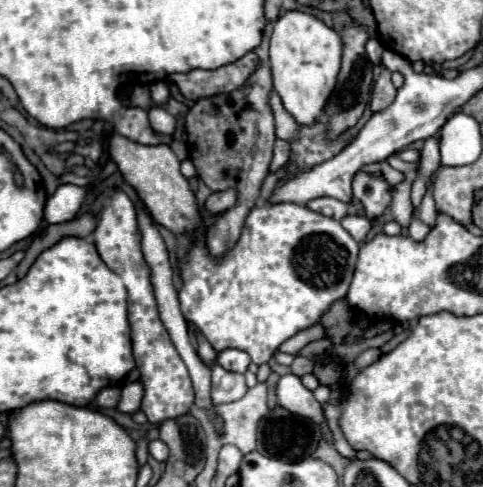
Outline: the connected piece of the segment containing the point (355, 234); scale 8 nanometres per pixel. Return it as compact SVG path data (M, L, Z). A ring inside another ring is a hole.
M346 216L341 220L341 225L357 242L365 241L366 234L372 228L366 216Z

